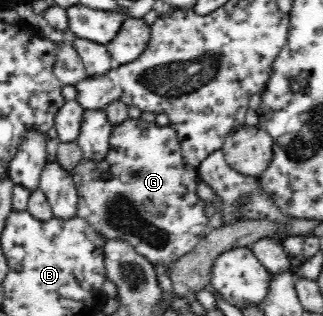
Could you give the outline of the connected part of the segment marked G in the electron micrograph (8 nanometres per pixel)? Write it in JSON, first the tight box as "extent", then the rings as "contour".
{"extent":[71,119,212,267],"contour":[[[128,119],[118,126],[119,128],[112,128],[107,159],[105,159],[103,163],[98,163],[97,165],[89,162],[89,160],[83,159],[80,166],[77,166],[75,171],[71,173],[78,193],[78,217],[87,220],[89,225],[96,232],[105,236],[105,240],[117,238],[130,242],[137,254],[147,258],[151,263],[159,263],[166,267],[167,263],[175,262],[176,260],[179,260],[180,256],[191,252],[201,239],[205,238],[209,232],[212,232],[212,229],[209,227],[209,220],[205,217],[205,214],[203,214],[205,202],[196,196],[196,185],[200,181],[198,170],[185,169],[185,167],[183,167],[183,153],[181,153],[180,142],[177,140],[175,131],[172,128],[169,128],[168,125],[164,127],[155,127],[153,122],[146,123],[141,119],[136,121]]]}

